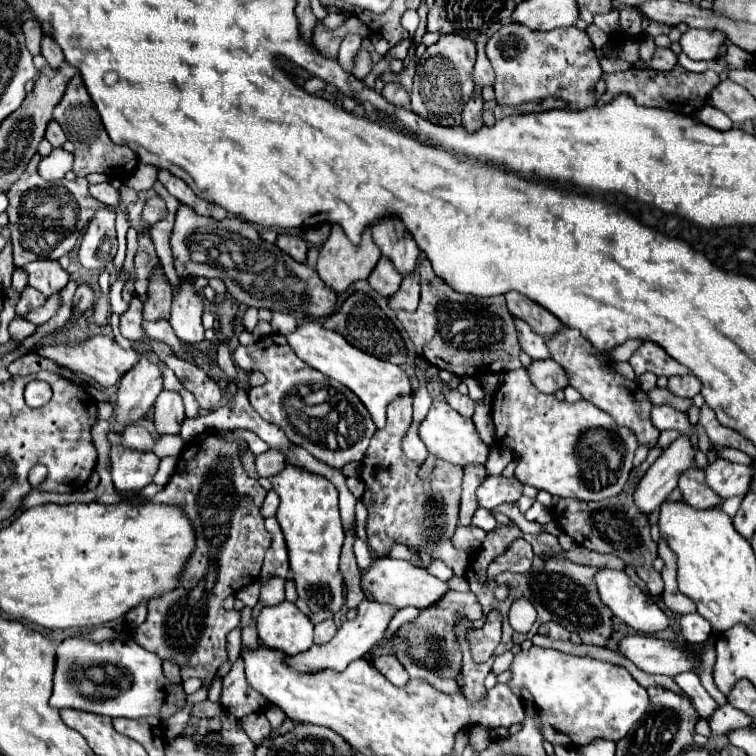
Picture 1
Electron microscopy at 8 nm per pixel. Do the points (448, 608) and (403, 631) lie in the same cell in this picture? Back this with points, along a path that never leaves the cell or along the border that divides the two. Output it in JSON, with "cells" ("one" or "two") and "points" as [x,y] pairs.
{"cells":"one","points":[[416,632]]}

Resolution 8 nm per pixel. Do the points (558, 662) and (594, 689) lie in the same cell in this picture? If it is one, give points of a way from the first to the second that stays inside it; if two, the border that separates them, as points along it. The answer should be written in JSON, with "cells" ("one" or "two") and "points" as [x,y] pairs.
{"cells":"one","points":[[569,687]]}

